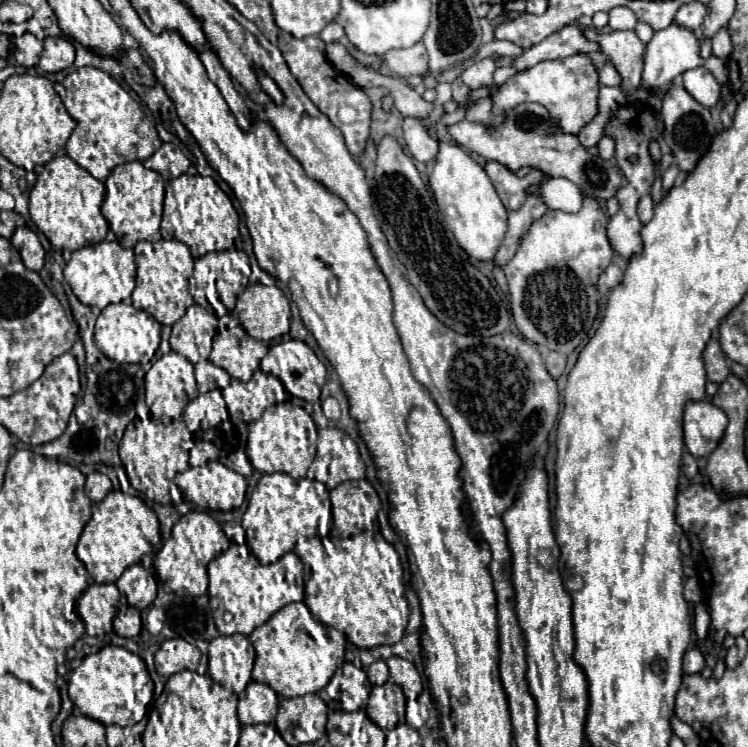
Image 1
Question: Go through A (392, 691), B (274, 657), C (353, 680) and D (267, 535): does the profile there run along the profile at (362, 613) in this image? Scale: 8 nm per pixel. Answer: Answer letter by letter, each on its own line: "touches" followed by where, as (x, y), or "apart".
A: apart
B: touches (325, 624)
C: apart
D: touches (310, 537)

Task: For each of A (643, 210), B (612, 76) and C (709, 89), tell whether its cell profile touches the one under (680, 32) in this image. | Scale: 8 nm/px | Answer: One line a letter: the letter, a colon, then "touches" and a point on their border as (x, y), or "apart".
A: apart
B: apart
C: touches (707, 70)

